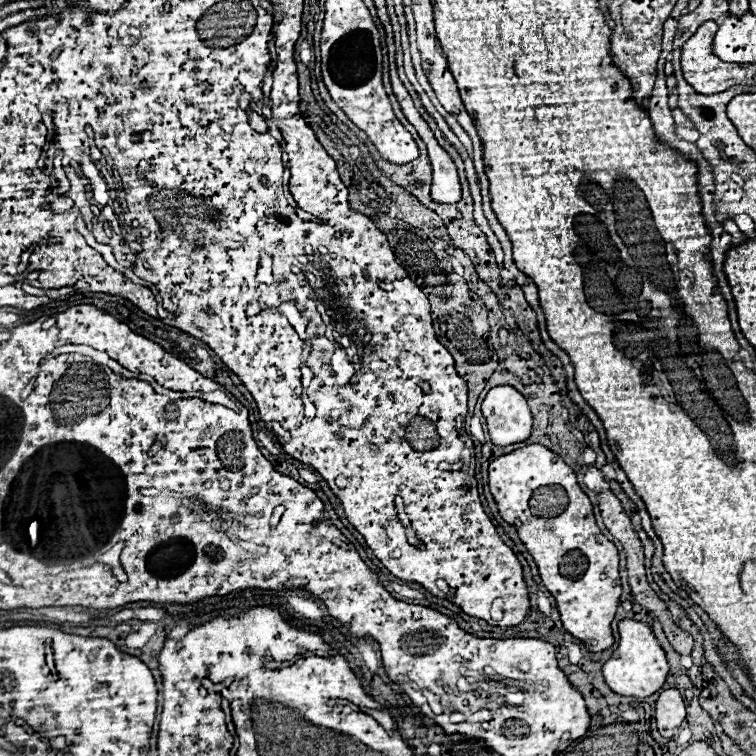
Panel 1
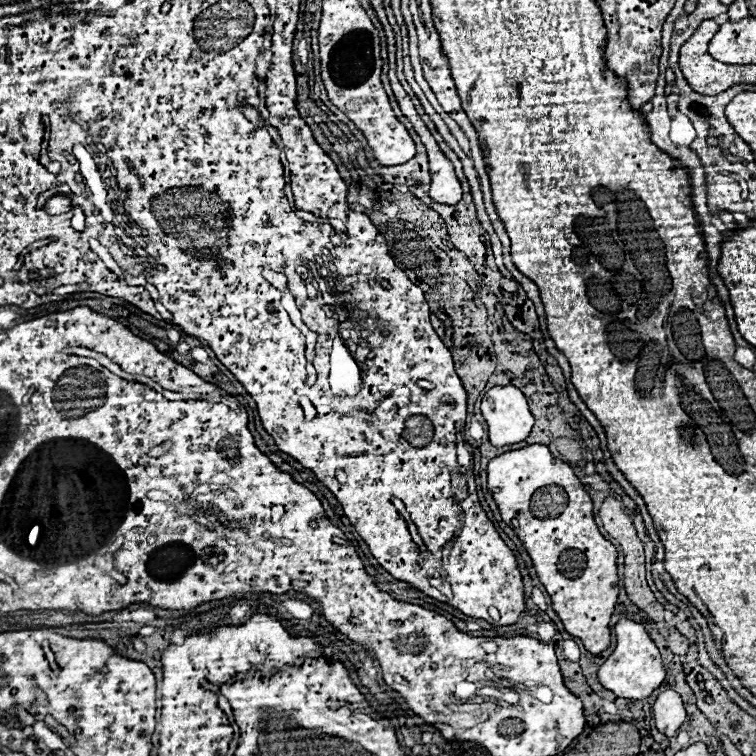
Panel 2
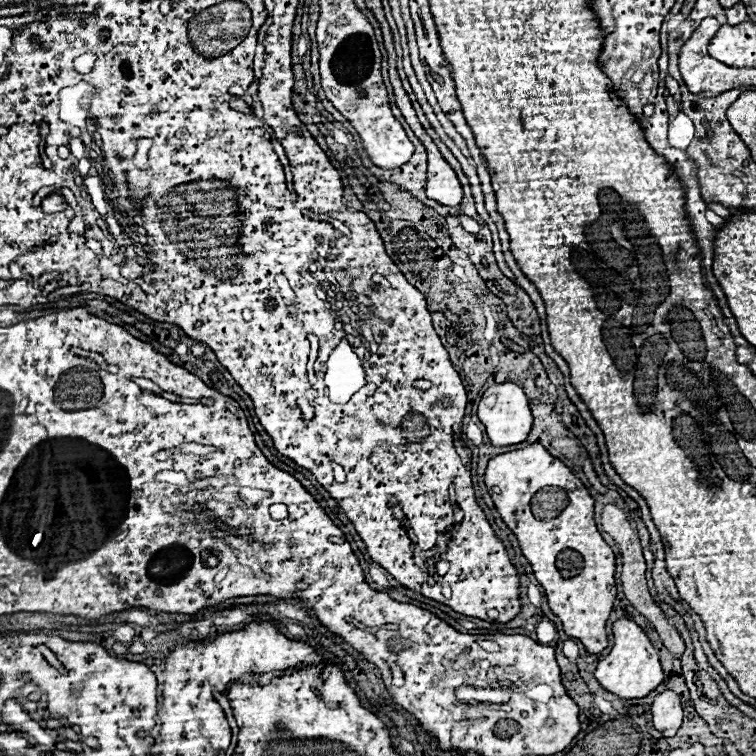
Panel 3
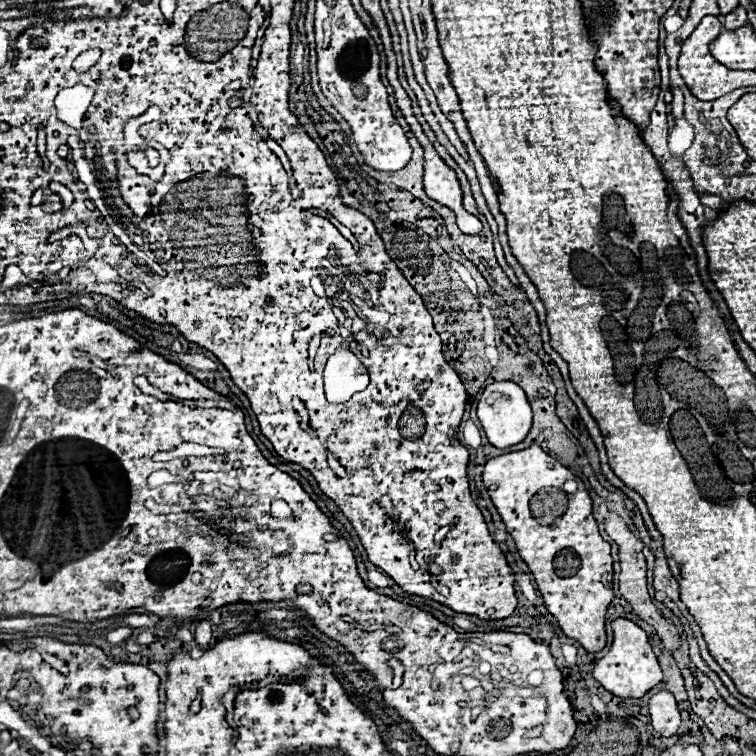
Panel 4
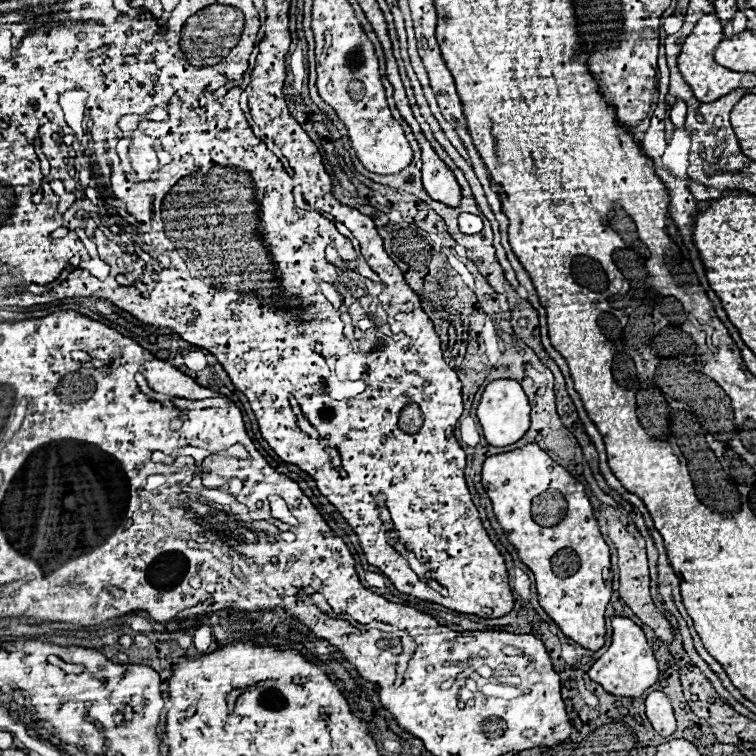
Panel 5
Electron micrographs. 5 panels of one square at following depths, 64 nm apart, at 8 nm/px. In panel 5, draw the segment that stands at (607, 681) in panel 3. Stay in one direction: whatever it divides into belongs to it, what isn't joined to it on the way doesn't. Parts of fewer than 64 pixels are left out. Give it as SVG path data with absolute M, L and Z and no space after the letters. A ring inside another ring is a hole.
M614 616L612 618L612 644L610 648L592 664L588 676L592 682L600 684L612 696L640 698L654 682L658 682L658 662L652 654L652 646L648 644L640 626L636 626L630 618Z

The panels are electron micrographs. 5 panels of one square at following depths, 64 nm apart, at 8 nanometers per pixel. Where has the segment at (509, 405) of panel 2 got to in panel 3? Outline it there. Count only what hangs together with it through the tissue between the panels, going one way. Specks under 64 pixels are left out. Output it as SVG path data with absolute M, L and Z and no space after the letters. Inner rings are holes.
M512 382L494 384L484 390L480 404L478 404L478 418L486 426L486 434L488 434L490 442L498 448L524 442L526 436L530 434L530 428L532 428L532 412L528 406L528 398L522 392L522 388Z

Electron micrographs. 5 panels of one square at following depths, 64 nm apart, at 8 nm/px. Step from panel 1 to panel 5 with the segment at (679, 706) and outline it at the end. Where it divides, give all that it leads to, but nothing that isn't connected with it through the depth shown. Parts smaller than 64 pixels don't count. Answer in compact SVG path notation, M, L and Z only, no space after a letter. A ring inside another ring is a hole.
M660 690L650 692L646 696L646 716L648 716L652 728L662 736L670 736L676 730L676 718L674 718L672 704L670 704L668 696Z

